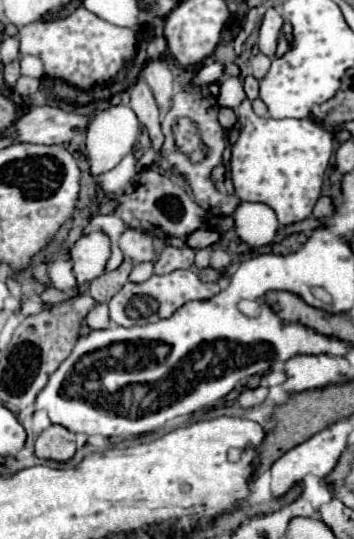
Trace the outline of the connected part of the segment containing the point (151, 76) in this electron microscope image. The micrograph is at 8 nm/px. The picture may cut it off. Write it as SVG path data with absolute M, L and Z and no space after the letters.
M152 59L142 69L140 75L148 83L148 87L152 89L154 99L160 105L160 109L168 111L172 105L172 95L174 95L174 77L172 77L170 69L160 59Z

